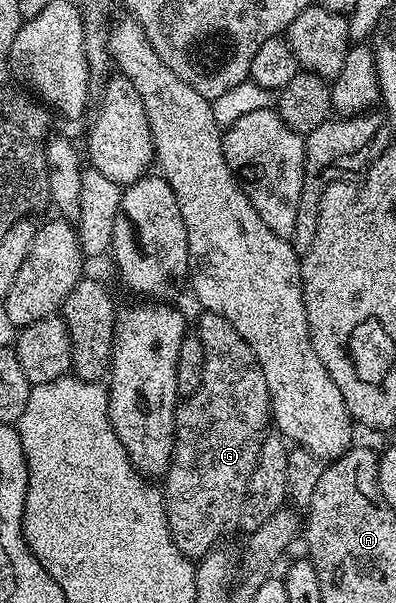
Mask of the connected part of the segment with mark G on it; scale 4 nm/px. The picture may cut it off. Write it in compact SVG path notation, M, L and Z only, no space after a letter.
M203 311L198 320L196 335L206 347L204 382L196 394L187 396L174 413L174 457L164 477L164 499L172 538L182 553L191 558L201 558L213 552L244 516L246 492L250 488L252 470L258 461L268 433L272 428L270 391L264 378L258 356L244 338L224 318L215 312Z

